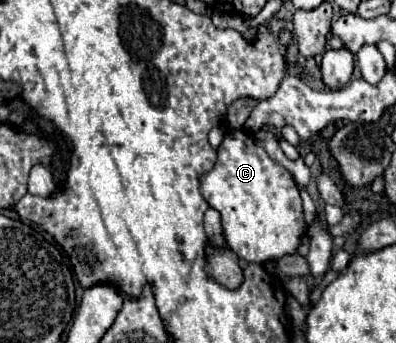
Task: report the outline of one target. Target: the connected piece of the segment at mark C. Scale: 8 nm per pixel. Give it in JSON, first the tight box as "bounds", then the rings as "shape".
{"bounds":[199,129,307,263],"shape":[[[245,129],[225,133],[217,153],[215,167],[201,175],[199,181],[201,195],[209,207],[221,213],[223,237],[229,249],[237,253],[237,257],[253,263],[265,263],[295,253],[307,227],[293,175],[275,163]]]}

